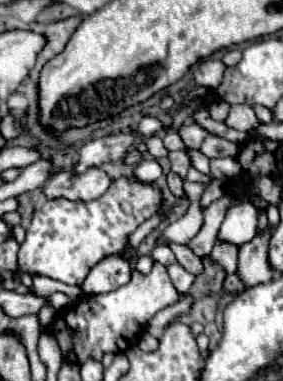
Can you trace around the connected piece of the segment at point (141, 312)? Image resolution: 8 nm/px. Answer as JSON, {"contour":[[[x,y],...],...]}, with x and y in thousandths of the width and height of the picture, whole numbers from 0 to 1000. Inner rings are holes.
{"contour":[[[548,685],[534,717],[505,722],[484,706],[470,706],[463,738],[449,748],[385,769],[300,780],[244,816],[201,827],[180,858],[180,879],[194,885],[216,916],[223,948],[272,958],[293,958],[307,942],[357,948],[371,927],[435,927],[456,911],[484,906],[477,890],[512,874],[527,837],[541,837],[541,827],[562,822],[569,811],[611,801],[625,785],[633,769],[611,759],[597,722],[583,722],[583,696]],[[237,885],[251,911],[237,911]]]}

